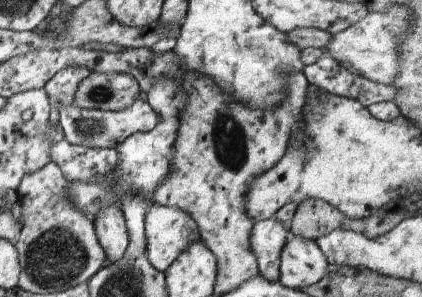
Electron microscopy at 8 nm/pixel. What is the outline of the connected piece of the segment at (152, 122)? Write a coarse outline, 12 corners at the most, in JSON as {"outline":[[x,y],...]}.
{"outline":[[142,99],[121,111],[61,109],[73,145],[117,148],[159,114]]}

